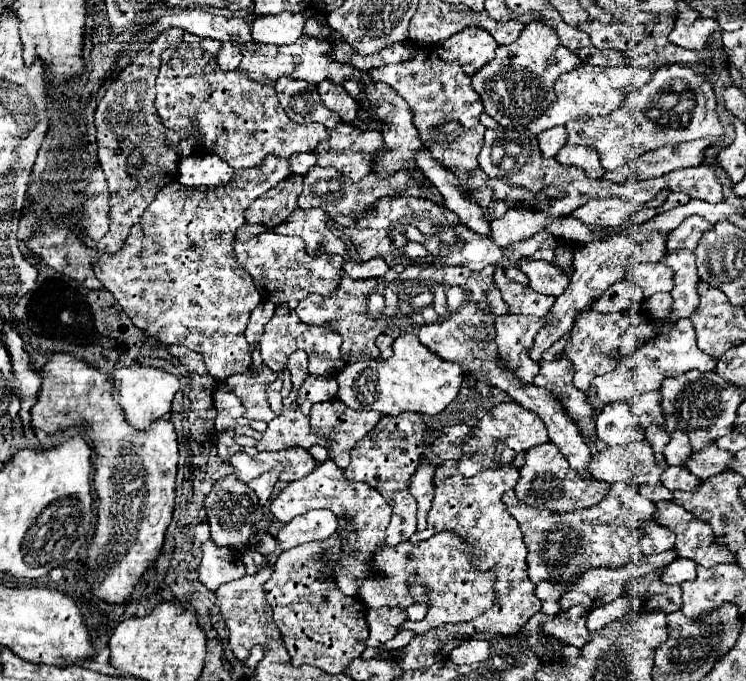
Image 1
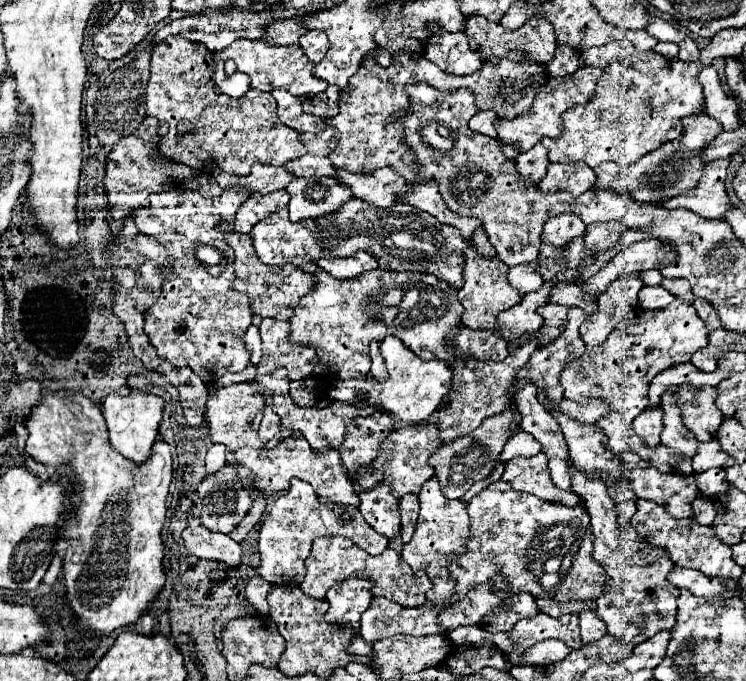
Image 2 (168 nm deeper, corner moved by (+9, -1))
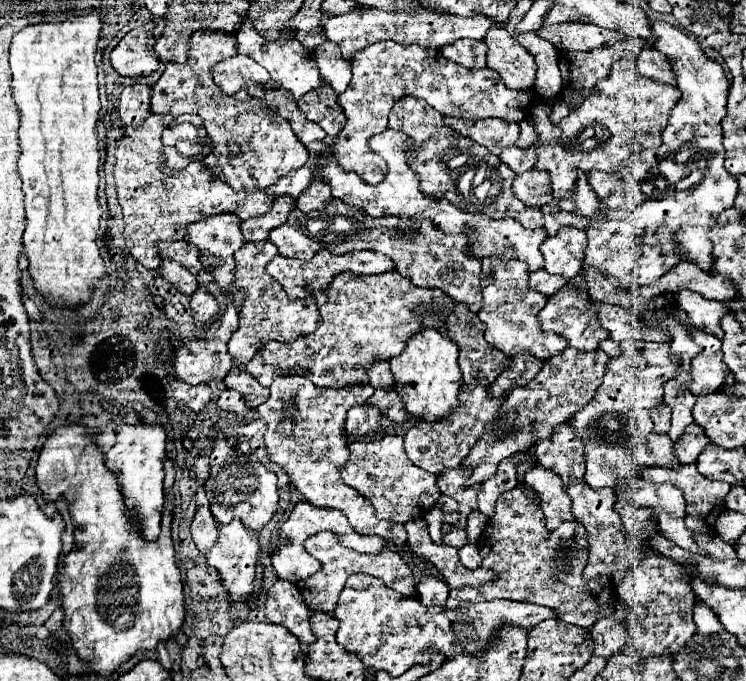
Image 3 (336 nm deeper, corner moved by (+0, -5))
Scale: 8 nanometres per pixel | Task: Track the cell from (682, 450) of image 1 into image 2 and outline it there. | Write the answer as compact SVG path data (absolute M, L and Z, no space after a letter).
M652 408L652 410L646 410L642 412L636 420L634 420L634 432L644 438L644 442L650 446L650 448L656 448L660 444L660 426L662 426L662 418L660 418L660 408Z

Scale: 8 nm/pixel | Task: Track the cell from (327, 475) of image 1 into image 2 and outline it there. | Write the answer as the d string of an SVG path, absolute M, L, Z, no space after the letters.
M294 480L292 488L272 504L268 518L260 528L258 576L278 586L284 586L284 584L300 586L306 570L304 560L308 558L310 544L316 536L346 536L370 554L382 554L388 546L388 538L380 536L362 518L356 506L322 506L310 484L302 480Z

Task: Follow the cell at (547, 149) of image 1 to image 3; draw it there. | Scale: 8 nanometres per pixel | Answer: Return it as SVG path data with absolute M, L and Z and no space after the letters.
M535 168L517 174L513 182L513 192L527 206L545 206L553 198L551 180L547 178L547 174L543 174L543 170L535 170Z

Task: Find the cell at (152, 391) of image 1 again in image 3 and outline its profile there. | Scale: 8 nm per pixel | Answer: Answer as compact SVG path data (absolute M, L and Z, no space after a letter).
M139 420L137 426L121 424L117 430L117 442L107 452L107 468L119 478L125 502L147 540L155 540L159 536L159 522L163 512L165 440L167 432L161 424L145 424L143 420Z

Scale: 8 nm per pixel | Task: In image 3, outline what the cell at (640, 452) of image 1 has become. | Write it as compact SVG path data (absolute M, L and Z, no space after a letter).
M685 464L681 470L665 470L665 468L651 466L651 468L643 468L643 476L647 480L653 480L653 482L671 482L673 486L677 486L683 492L685 502L687 502L685 526L689 530L695 530L695 532L711 532L713 530L713 524L715 524L715 518L725 510L723 498L729 492L729 484L705 478L703 474L697 472L695 464Z

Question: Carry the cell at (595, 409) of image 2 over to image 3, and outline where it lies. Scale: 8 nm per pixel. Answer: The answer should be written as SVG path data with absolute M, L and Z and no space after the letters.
M571 420L555 426L549 440L543 440L535 446L537 462L563 478L563 484L571 482L569 476L581 476L585 464L585 446L575 436Z

